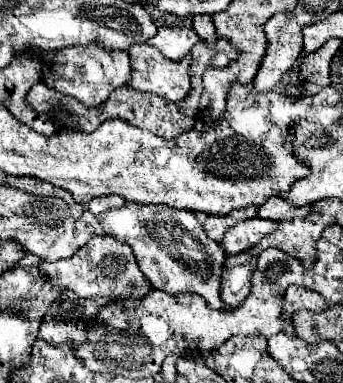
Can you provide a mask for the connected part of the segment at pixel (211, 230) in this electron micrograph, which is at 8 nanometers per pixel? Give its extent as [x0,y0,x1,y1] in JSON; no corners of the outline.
[205,206,257,242]

